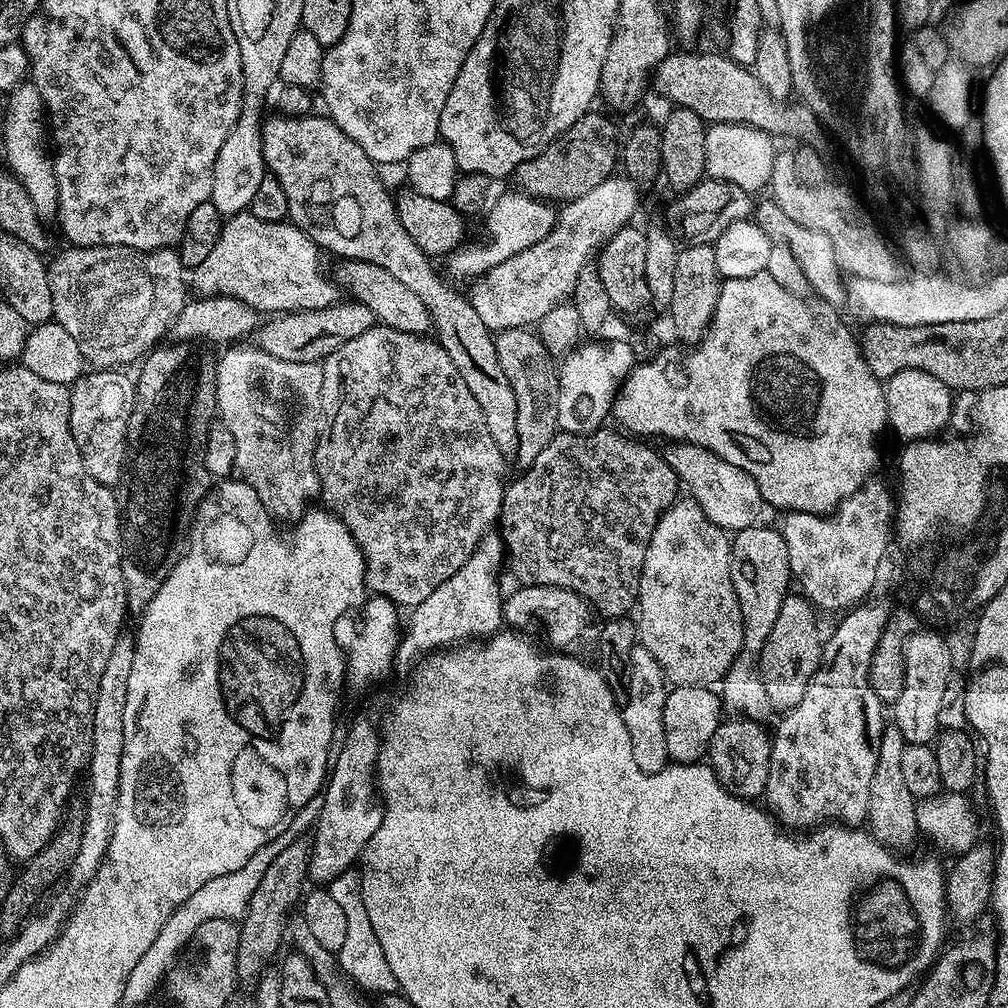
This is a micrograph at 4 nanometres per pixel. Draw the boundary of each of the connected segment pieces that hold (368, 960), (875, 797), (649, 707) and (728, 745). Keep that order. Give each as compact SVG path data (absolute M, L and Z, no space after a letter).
M349 870L338 874L326 889L346 913L346 939L343 940L338 953L341 971L345 972L357 989L365 988L368 992L376 992L375 994L395 993L398 985L394 978L394 970L390 970L390 962L386 962L386 954L382 950L382 945L378 943L378 934L374 934L374 926L370 926L366 902L362 902L362 878L359 871Z
M895 726L885 727L878 748L878 762L874 766L874 778L870 781L867 827L885 848L901 850L918 839L914 816L917 797L910 794L906 777L902 774L902 750L906 747L902 734Z
M635 648L628 659L627 669L628 701L623 701L622 711L626 730L630 730L630 746L634 746L634 762L638 762L638 766L646 774L658 774L670 763L666 750L666 726L662 722L670 685L664 678L662 666L654 662L654 656L645 648Z
M728 718L714 730L714 738L708 743L707 763L716 771L724 789L740 800L755 801L764 796L772 761L772 736L768 730L756 720Z

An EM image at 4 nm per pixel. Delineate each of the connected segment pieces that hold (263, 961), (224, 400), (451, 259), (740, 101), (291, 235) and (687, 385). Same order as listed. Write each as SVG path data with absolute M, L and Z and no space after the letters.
M308 838L291 843L270 865L270 870L267 870L262 882L259 883L258 890L250 898L248 911L243 915L242 923L239 925L237 974L241 981L257 981L262 972L277 959L276 951L280 948L280 942L282 946L285 939L288 917L293 915L295 909L292 907L301 899L305 891L304 883L308 884L310 880L308 864L311 861L312 845L313 841Z
M232 346L227 349L224 357L216 360L216 411L218 420L234 438L234 454L236 455L235 471L239 479L255 490L258 498L266 506L266 510L272 515L272 519L277 522L295 522L304 517L310 505L319 497L320 479L316 473L316 463L314 454L316 453L316 441L320 439L322 431L322 417L320 407L322 406L322 367L319 363L310 362L286 362L282 358L274 358L274 354L266 354L261 348L255 346Z
M519 190L511 191L491 201L486 212L488 221L484 224L484 240L478 241L477 244L465 242L456 251L448 253L446 263L449 277L452 275L456 280L475 282L490 270L494 270L494 266L514 258L522 250L534 246L536 242L542 242L542 238L550 234L556 224L557 209L551 203L535 200Z
M673 51L654 69L654 88L678 108L685 108L709 125L744 124L764 131L771 138L789 136L793 142L815 146L826 137L826 129L814 113L799 103L781 102L770 98L752 73L751 67L742 65L727 54L716 52Z
M251 211L240 212L237 216L227 217L221 223L218 242L214 250L191 273L190 284L201 297L229 296L234 300L246 302L255 312L261 314L283 314L285 312L313 312L333 307L341 299L342 292L335 279L324 273L320 261L321 249L296 224L291 222L262 222L254 218Z
M767 270L754 274L750 278L734 278L724 280L720 285L718 306L708 323L708 331L685 356L676 356L676 352L668 346L661 350L649 364L636 364L616 393L616 401L612 404L611 419L617 420L629 437L661 436L664 442L679 442L693 444L695 448L707 449L718 458L730 462L730 466L738 466L754 482L760 491L760 499L772 508L781 508L781 513L818 512L827 514L835 510L843 500L853 496L855 492L867 484L876 463L880 460L880 435L886 432L886 402L884 401L884 384L876 379L875 374L865 363L861 349L852 341L848 332L831 332L824 324L819 324L812 317L805 301L798 296L792 296L785 288L778 286L774 278L770 278Z

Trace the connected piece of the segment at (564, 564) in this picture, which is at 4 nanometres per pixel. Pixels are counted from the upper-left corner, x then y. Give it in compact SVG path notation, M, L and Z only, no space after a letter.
M601 426L597 432L587 434L577 434L574 432L557 431L556 437L534 458L532 464L523 469L524 472L516 481L509 483L504 490L502 506L500 507L500 518L498 521L498 535L504 542L504 554L507 567L512 567L512 572L517 576L521 585L536 585L538 587L558 587L572 591L588 604L589 608L601 612L601 617L615 618L618 616L628 616L633 611L636 604L636 591L640 585L640 575L642 566L646 558L646 550L650 538L656 529L656 523L660 521L660 515L668 507L676 503L678 499L678 481L674 470L665 462L663 455L659 451L654 452L650 448L639 448L639 443L625 438L619 431L611 432L608 426Z

